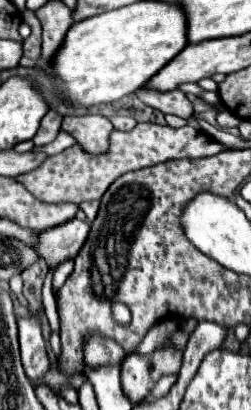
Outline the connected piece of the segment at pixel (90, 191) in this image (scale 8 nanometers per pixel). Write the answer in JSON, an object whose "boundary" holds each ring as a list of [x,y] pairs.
{"boundary":[[[144,122],[144,124],[136,124],[132,132],[112,130],[108,150],[104,154],[88,154],[78,144],[74,144],[60,154],[48,156],[36,170],[20,174],[16,180],[22,182],[22,186],[26,186],[26,190],[42,202],[80,204],[86,200],[100,200],[102,194],[108,190],[108,186],[130,170],[140,170],[140,168],[148,168],[160,162],[180,160],[180,158],[206,158],[206,156],[220,154],[228,148],[232,146],[216,142],[208,134],[204,136],[200,130],[192,126],[170,128],[170,126]]]}

